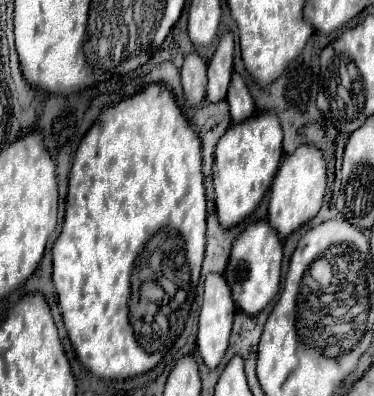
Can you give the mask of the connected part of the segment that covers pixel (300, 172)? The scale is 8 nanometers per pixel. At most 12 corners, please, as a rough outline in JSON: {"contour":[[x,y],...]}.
{"contour":[[302,144],[272,182],[268,222],[288,238],[318,214],[326,162]]}

